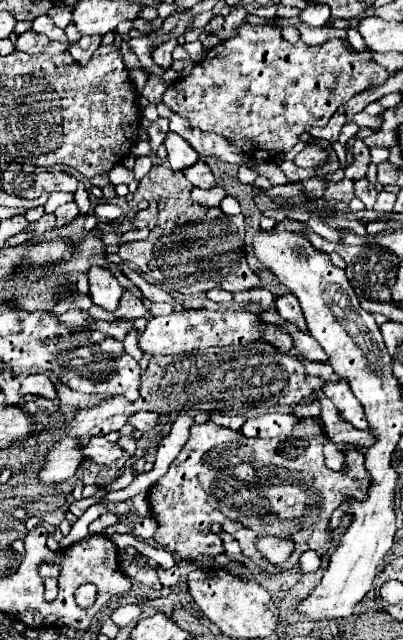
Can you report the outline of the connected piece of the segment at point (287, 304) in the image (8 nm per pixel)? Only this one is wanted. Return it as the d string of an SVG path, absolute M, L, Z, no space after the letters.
M283 295L283 297L277 297L275 305L277 305L279 315L281 315L285 321L297 325L299 331L307 333L307 323L305 323L305 317L303 317L303 313L301 313L301 307L299 307L299 301L297 301L295 295Z

